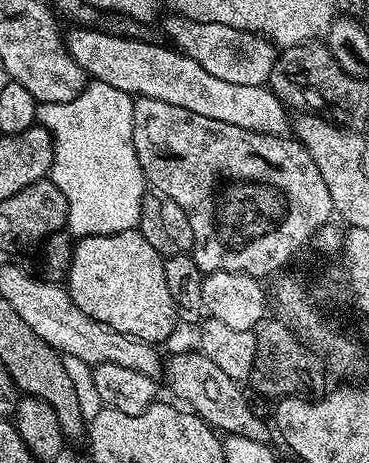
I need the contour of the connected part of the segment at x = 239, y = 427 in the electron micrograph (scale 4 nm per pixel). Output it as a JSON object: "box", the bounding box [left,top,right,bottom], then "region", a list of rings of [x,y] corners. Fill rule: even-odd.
{"box":[165,352,268,442],"region":[[[202,352],[194,353],[175,354],[172,358],[166,359],[165,379],[167,378],[168,384],[171,385],[172,392],[180,398],[178,401],[190,407],[216,432],[245,436],[245,440],[267,442],[268,419],[266,422],[265,419],[259,418],[258,412],[247,403],[247,398],[239,387],[242,385],[236,379],[225,376],[225,372],[221,372],[221,368],[217,368],[217,364],[209,360],[209,356],[205,356]]]}

